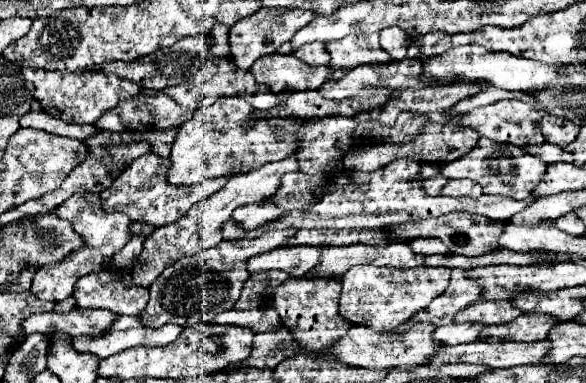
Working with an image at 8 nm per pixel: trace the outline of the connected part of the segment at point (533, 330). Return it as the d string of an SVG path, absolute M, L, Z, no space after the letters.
M520 314L516 320L500 326L486 326L478 340L484 342L506 342L506 340L522 340L522 342L534 342L544 340L552 328L554 318L552 316L524 316Z

